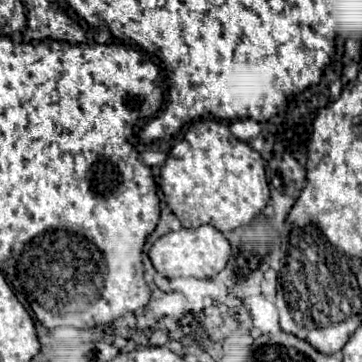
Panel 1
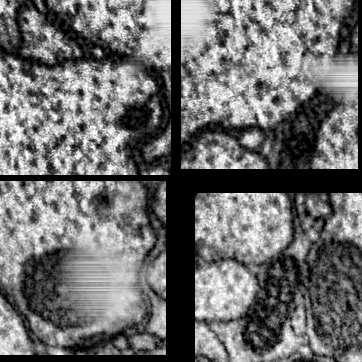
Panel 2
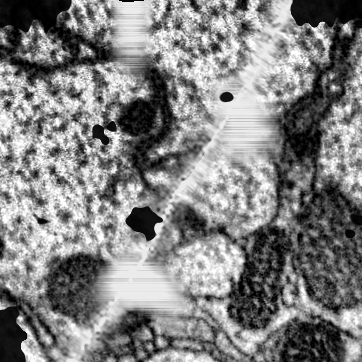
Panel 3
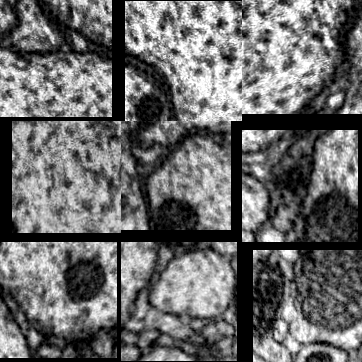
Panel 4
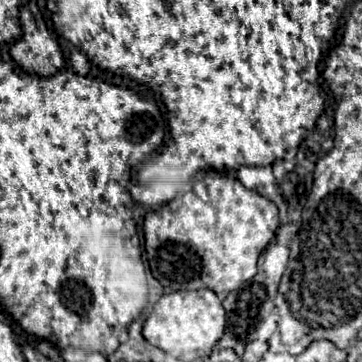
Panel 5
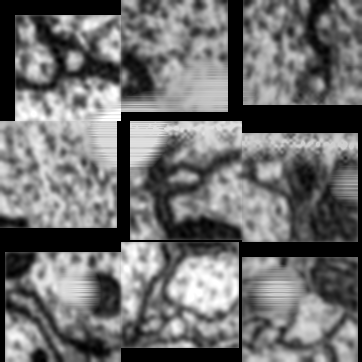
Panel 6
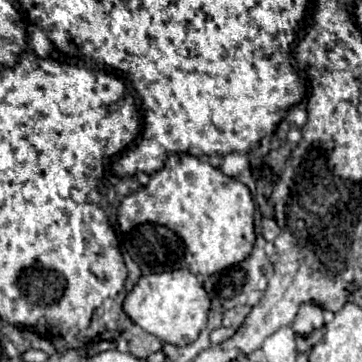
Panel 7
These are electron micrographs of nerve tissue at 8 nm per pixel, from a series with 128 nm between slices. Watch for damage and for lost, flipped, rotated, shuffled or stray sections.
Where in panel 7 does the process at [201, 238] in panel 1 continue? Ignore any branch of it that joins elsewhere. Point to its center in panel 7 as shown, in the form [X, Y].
[174, 306]

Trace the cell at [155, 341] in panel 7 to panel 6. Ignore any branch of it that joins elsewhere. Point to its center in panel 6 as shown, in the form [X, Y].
[175, 328]

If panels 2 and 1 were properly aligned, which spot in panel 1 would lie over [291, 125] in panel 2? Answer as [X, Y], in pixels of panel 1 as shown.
[283, 118]

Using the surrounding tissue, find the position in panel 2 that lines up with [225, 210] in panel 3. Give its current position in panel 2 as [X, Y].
[235, 239]

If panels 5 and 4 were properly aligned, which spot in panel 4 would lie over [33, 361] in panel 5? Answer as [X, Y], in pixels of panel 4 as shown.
[36, 351]

